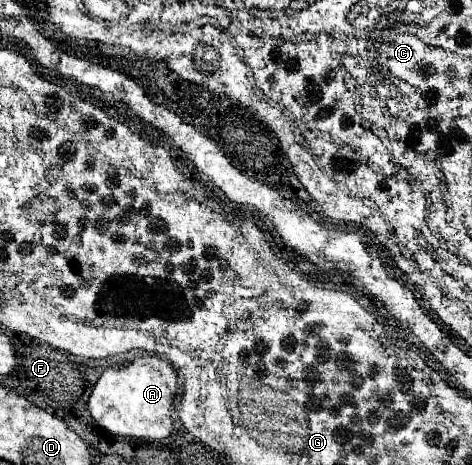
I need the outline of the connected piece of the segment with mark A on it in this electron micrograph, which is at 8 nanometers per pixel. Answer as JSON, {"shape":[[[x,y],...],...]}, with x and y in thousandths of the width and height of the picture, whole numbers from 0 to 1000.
{"shape":[[[294,768],[273,789],[222,802],[197,832],[189,854],[189,884],[197,901],[244,935],[286,940],[299,948],[339,948],[367,923],[367,849],[375,845],[375,802],[337,768]]]}

